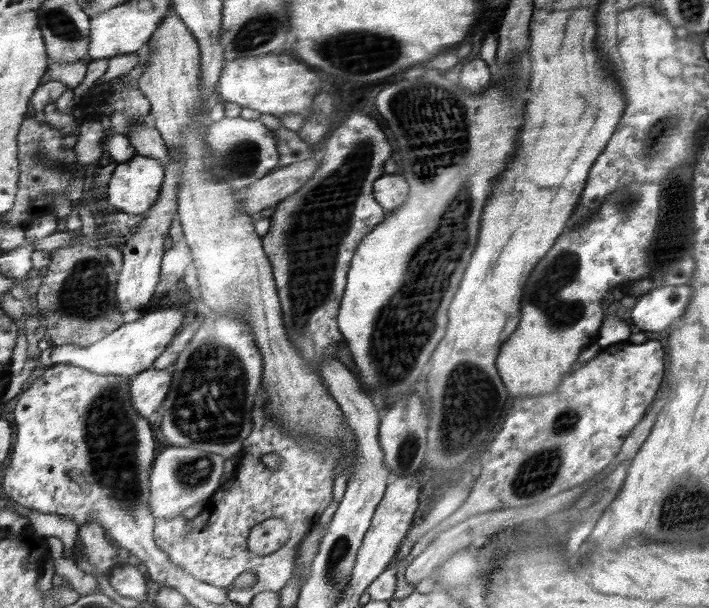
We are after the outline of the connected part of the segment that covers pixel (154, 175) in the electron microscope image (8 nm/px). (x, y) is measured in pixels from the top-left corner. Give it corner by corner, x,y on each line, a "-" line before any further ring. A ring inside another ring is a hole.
137,154
117,164
107,188
107,202
112,204
114,210
137,215
146,213
158,200
164,180
166,171
159,159

